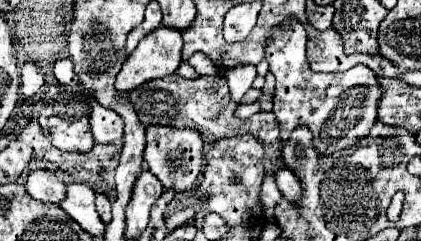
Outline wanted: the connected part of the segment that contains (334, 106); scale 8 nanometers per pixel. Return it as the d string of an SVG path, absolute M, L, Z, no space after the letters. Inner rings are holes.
M286 22L272 30L272 42L266 48L270 72L276 76L274 114L280 122L280 140L285 144L298 126L308 126L318 156L330 156L338 150L356 146L376 124L380 90L376 74L368 66L354 66L346 72L316 74L306 62L307 34L300 22Z

